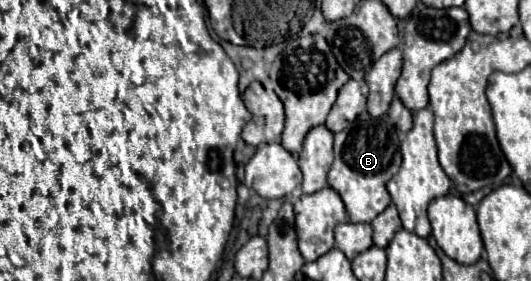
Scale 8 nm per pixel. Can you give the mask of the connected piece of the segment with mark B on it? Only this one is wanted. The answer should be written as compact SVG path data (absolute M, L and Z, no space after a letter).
M369 119L353 123L351 129L335 135L335 161L329 171L329 185L341 195L353 223L373 221L391 203L385 183L399 171L399 167L401 153L397 131L387 121Z

